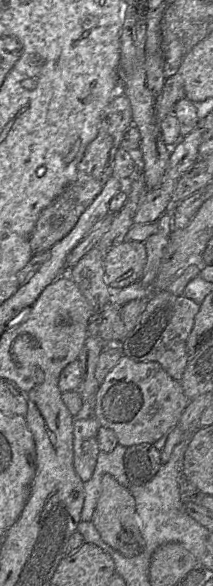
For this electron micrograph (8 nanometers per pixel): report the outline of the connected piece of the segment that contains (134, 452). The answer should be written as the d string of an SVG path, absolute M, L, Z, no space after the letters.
M143 443L127 447L124 469L130 485L139 486L149 482L161 466L161 451L153 444Z

